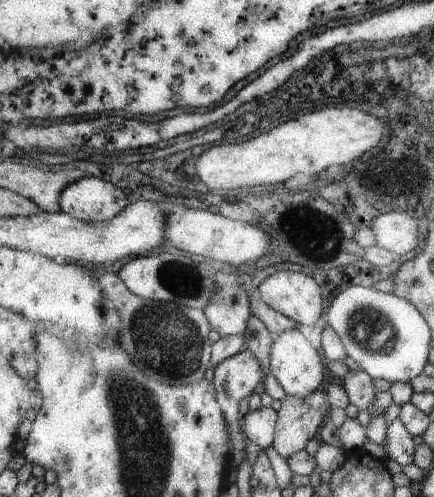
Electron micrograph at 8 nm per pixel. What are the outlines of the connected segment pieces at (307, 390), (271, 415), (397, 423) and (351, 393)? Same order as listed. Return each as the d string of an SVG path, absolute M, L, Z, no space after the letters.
M289 328L281 334L271 335L269 373L287 395L305 398L307 394L311 394L323 382L324 363L320 351L307 340L303 329Z
M261 405L256 410L242 415L243 433L247 440L261 449L272 445L277 413L269 406Z
M394 418L386 426L383 448L386 458L397 462L399 466L403 467L406 464L413 463L415 443L413 443L413 438L398 418Z
M361 369L347 370L347 374L340 379L340 385L345 390L348 401L363 416L367 406L372 404L373 396L375 396L373 379Z

